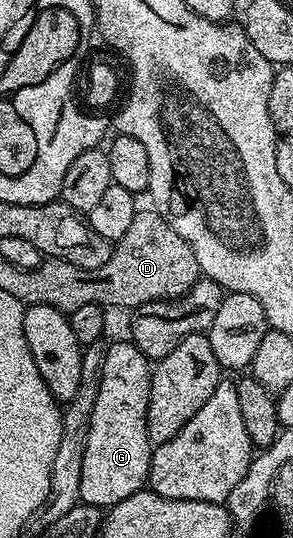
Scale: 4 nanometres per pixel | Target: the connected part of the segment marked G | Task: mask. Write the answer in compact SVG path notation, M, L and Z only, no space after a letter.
M124 339L107 346L103 367L100 369L98 399L94 399L94 411L90 415L90 427L86 435L86 455L82 459L80 500L83 504L111 507L122 503L122 499L130 499L130 495L147 486L154 448L152 440L148 438L146 427L152 371L153 366L148 357L142 355L142 351L137 345L132 344L131 340Z

